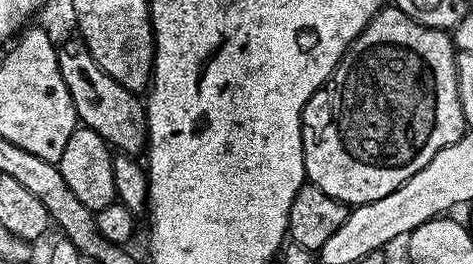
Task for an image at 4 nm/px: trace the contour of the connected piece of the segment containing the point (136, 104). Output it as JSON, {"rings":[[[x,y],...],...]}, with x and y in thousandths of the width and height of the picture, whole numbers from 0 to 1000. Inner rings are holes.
{"rings":[[[154,133],[148,155],[121,170],[121,235],[142,314],[142,345],[150,345],[165,462],[178,485],[201,496],[247,580],[296,583],[311,549],[300,371],[283,341],[235,299],[235,284],[226,284],[226,269],[218,269],[218,254],[201,239],[169,136]]]}

